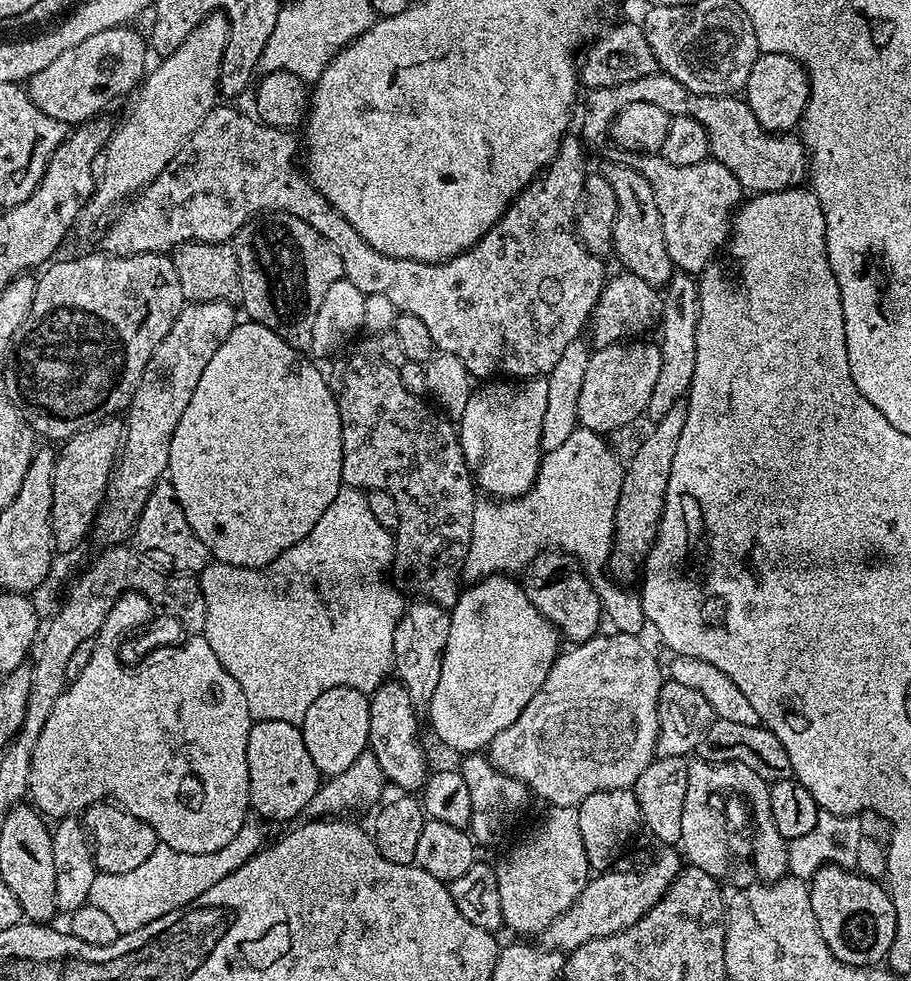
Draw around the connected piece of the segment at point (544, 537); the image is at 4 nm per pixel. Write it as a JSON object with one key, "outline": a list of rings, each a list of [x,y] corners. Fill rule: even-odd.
{"outline":[[[578,426],[558,450],[541,455],[536,481],[526,494],[515,500],[477,499],[462,576],[465,581],[475,582],[497,574],[520,574],[542,552],[567,552],[576,557],[591,580],[603,615],[612,619],[611,627],[622,634],[640,636],[646,621],[639,595],[631,596],[605,572],[624,468],[604,440],[601,433]]]}

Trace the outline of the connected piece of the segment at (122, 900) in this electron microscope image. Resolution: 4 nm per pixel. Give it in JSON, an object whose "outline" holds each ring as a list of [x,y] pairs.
{"outline":[[[250,814],[242,822],[242,830],[238,830],[234,842],[226,842],[226,846],[222,846],[222,850],[214,850],[214,854],[182,854],[173,848],[158,846],[154,854],[150,854],[148,863],[138,866],[132,872],[97,874],[94,886],[90,886],[88,903],[110,914],[114,926],[118,926],[121,934],[138,930],[154,922],[154,918],[162,918],[162,914],[170,914],[170,910],[186,906],[186,902],[198,898],[198,894],[206,894],[206,890],[222,882],[226,874],[234,874],[238,866],[245,864],[255,852],[260,851],[265,843],[264,828],[265,821]]]}

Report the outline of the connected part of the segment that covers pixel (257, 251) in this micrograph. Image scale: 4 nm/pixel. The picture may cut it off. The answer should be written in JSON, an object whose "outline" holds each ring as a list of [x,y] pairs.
{"outline":[[[269,212],[249,220],[236,233],[234,247],[240,267],[240,300],[248,311],[247,319],[266,326],[292,348],[308,350],[322,298],[344,275],[338,250],[314,226],[285,212]]]}

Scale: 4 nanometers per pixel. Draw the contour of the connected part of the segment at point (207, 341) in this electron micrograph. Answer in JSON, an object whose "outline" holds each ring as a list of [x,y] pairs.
{"outline":[[[226,300],[218,302],[188,302],[178,314],[174,326],[170,326],[170,334],[162,338],[160,345],[154,350],[142,378],[138,382],[132,403],[126,409],[126,439],[116,458],[116,467],[112,469],[112,477],[104,495],[104,505],[96,515],[94,536],[101,540],[101,545],[116,546],[129,539],[130,533],[136,526],[136,518],[142,514],[142,506],[146,498],[150,498],[150,490],[162,479],[168,470],[170,458],[170,442],[174,438],[174,430],[178,426],[178,418],[190,406],[190,398],[198,386],[198,378],[202,378],[202,370],[218,354],[218,346],[230,338],[236,328],[238,317],[231,303]]]}

